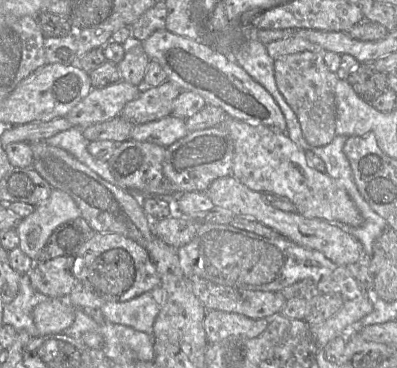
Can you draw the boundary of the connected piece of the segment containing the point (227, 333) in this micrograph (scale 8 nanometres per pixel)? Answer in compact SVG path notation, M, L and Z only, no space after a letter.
M208 310L204 318L204 330L209 344L228 337L255 338L268 326L269 319L252 319L242 314Z

